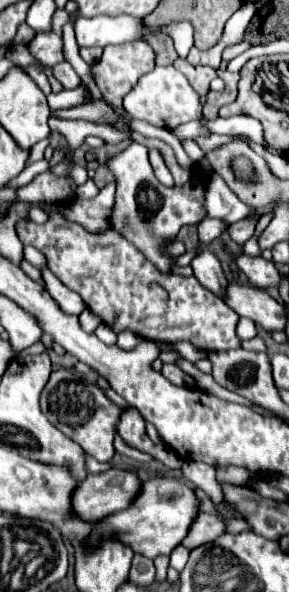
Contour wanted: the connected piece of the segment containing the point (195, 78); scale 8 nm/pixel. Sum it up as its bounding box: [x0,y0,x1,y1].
[175,61,217,95]

